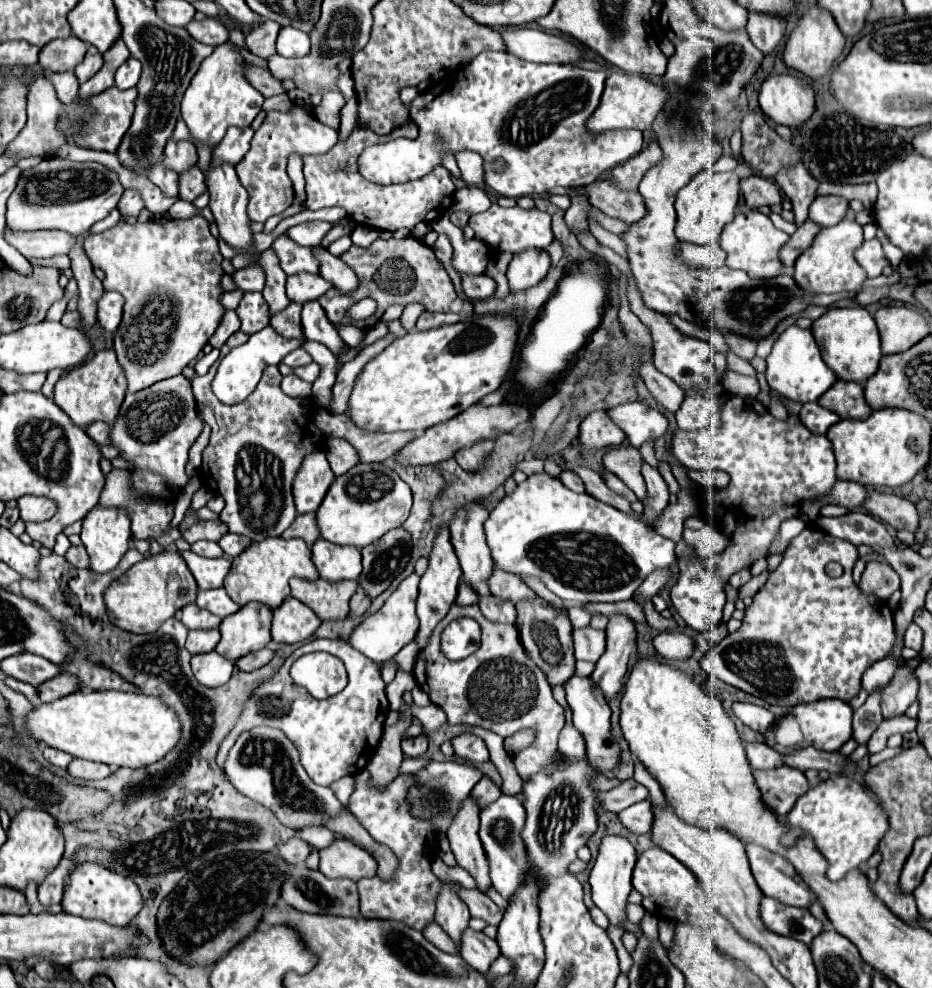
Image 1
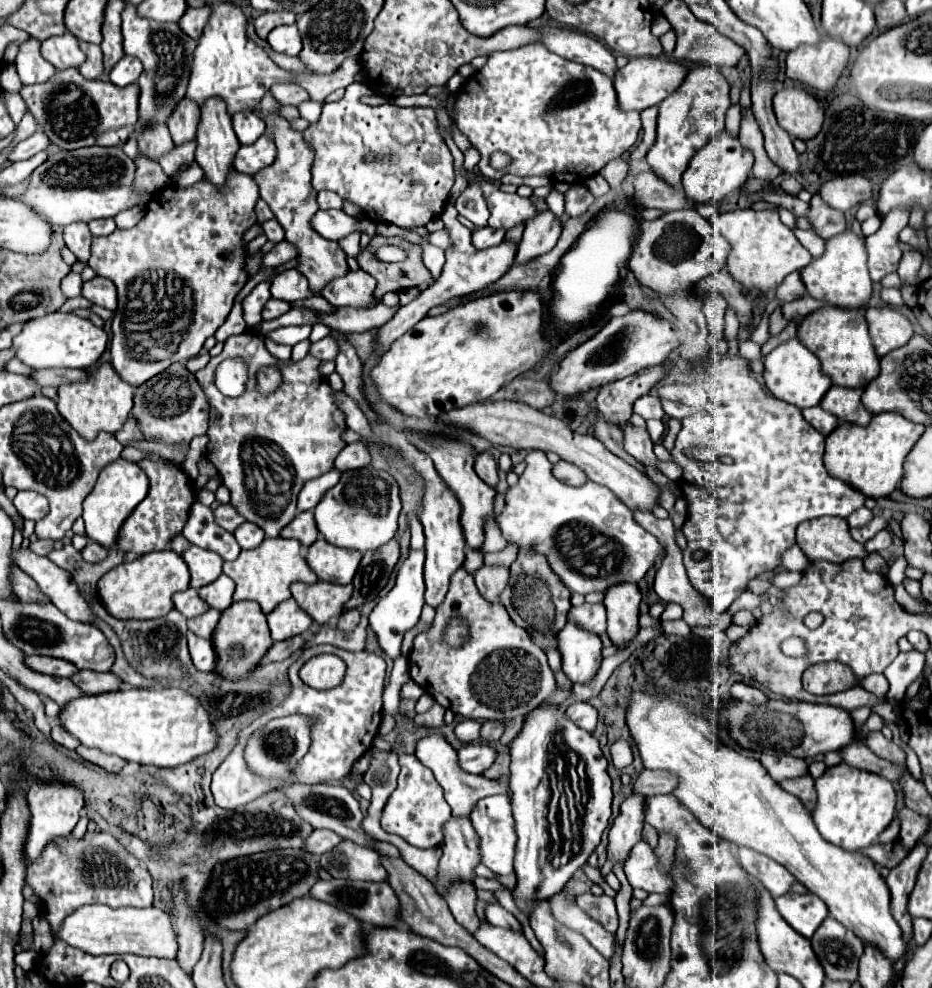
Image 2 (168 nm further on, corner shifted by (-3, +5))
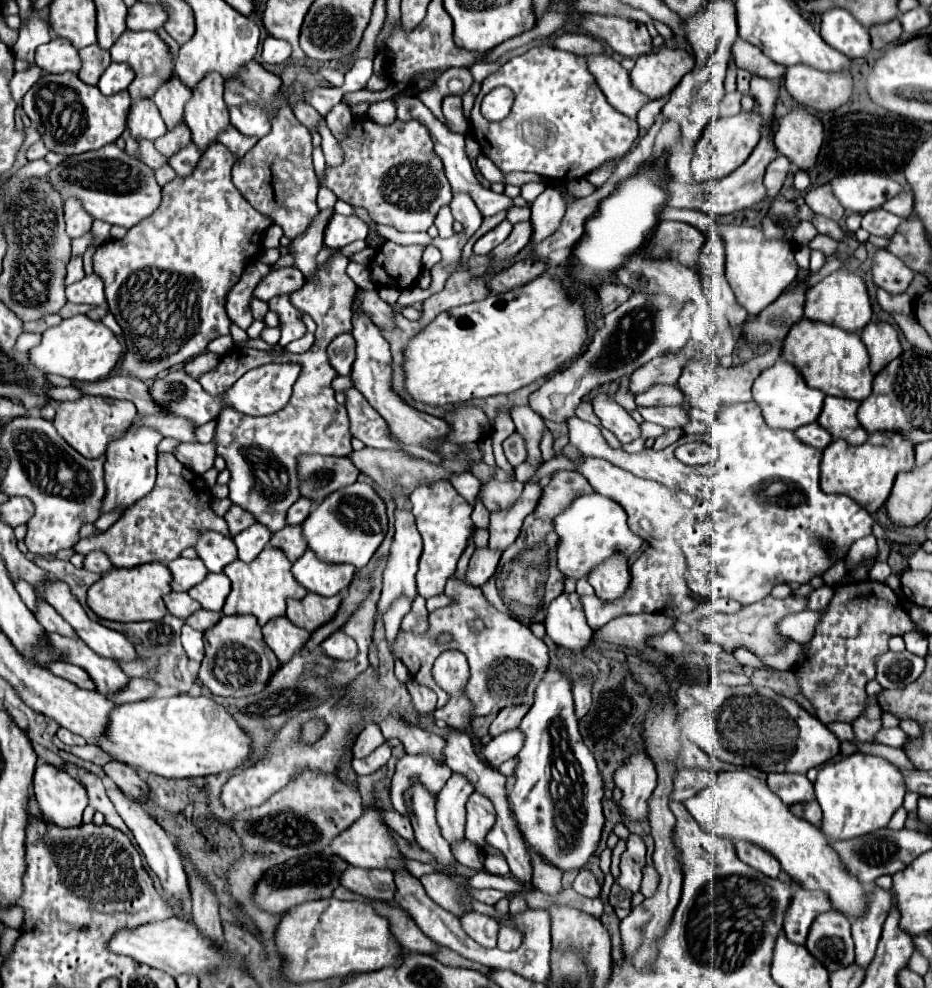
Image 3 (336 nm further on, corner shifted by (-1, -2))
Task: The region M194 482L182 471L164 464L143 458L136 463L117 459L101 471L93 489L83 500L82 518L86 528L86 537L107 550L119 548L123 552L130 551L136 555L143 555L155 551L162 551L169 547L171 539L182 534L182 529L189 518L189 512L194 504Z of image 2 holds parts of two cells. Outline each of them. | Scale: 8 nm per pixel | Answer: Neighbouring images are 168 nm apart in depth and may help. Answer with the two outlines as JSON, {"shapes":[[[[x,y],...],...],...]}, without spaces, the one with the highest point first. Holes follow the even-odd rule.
{"shapes":[[[[117,459],[101,471],[93,489],[83,500],[82,518],[86,528],[86,537],[107,550],[117,548],[120,529],[124,527],[135,507],[147,497],[149,479],[147,474],[136,463]]],[[[143,458],[137,462],[137,466],[147,474],[149,490],[147,497],[135,507],[133,514],[125,521],[124,527],[121,527],[117,548],[141,556],[168,548],[171,539],[177,534],[182,534],[190,508],[194,504],[194,482],[182,468],[177,469],[164,462],[155,463]]]]}

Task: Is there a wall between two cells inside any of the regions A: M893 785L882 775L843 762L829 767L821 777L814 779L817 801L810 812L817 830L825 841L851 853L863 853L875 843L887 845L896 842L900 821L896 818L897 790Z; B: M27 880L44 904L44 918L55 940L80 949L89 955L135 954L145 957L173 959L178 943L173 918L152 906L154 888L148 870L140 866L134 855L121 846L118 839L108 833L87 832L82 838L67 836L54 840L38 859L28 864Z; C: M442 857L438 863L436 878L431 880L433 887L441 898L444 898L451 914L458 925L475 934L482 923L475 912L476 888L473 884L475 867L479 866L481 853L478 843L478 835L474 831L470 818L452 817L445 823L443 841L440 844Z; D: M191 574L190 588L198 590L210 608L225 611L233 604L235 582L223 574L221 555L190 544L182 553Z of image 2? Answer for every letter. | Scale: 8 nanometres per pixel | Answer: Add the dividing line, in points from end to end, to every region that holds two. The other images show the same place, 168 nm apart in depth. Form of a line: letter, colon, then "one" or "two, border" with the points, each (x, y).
A: two, border (895, 817), (876, 839), (876, 842)
B: two, border (152, 906), (113, 907), (103, 903), (82, 904), (75, 908), (56, 928), (51, 928)
C: two, border (472, 883), (457, 883), (444, 897)
D: two, border (222, 574), (211, 582), (204, 584), (198, 590)

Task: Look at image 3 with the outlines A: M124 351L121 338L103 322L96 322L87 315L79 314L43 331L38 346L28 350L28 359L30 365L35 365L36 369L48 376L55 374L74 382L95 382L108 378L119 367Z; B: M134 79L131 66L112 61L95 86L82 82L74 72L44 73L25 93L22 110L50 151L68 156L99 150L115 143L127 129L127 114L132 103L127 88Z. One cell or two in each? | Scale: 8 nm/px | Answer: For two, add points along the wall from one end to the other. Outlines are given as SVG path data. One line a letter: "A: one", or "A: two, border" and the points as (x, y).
A: one
B: two, border (96, 84), (96, 87), (105, 95), (111, 95), (122, 90), (126, 91)

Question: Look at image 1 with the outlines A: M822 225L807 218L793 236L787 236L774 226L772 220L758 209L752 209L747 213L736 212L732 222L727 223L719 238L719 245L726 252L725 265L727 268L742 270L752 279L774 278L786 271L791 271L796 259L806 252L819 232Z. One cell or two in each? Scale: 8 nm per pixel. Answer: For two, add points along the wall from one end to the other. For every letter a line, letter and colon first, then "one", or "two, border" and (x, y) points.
A: two, border (790, 236), (779, 252), (779, 260), (786, 270)

